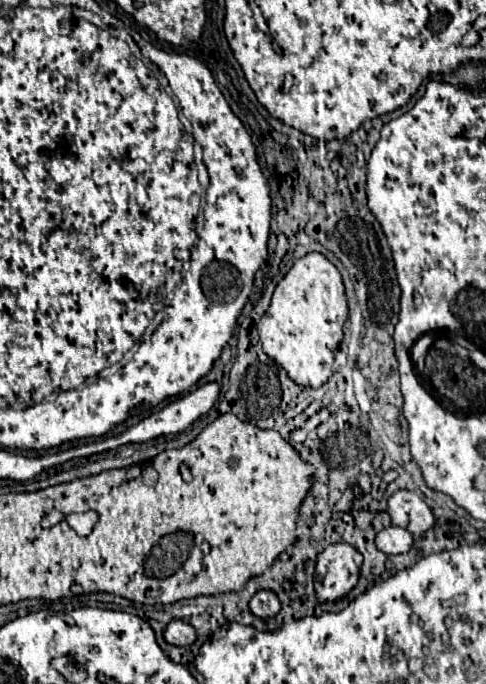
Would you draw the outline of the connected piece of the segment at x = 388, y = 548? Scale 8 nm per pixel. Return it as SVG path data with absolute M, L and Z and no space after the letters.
M391 524L391 526L383 528L377 534L375 544L385 554L405 554L413 546L413 534L403 530L403 528L399 528L399 526L395 526L395 524Z

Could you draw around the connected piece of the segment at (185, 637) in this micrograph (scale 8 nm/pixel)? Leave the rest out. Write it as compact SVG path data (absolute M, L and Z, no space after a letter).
M171 620L163 630L163 638L167 644L189 646L195 642L195 630L193 630L193 626L189 626L181 620Z

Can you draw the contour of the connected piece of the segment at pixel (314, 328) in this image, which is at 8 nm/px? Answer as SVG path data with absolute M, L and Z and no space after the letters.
M319 252L299 258L277 284L273 300L257 324L263 352L273 358L287 376L307 388L321 388L333 374L333 356L343 340L347 298L337 268Z

